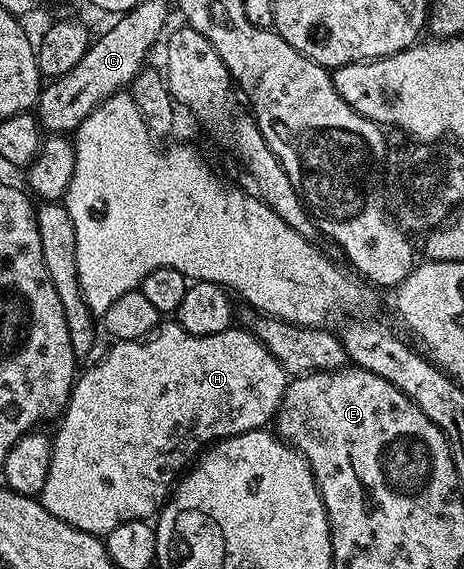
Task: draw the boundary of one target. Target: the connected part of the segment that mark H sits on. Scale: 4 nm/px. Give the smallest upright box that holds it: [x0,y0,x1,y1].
[41,320,289,536]

